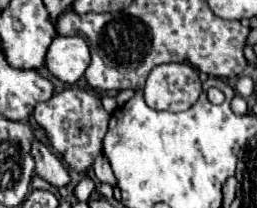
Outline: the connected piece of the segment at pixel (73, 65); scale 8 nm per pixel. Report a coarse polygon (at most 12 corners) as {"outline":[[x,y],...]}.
{"outline":[[55,37],[45,65],[63,83],[83,77],[91,53],[81,37]]}

